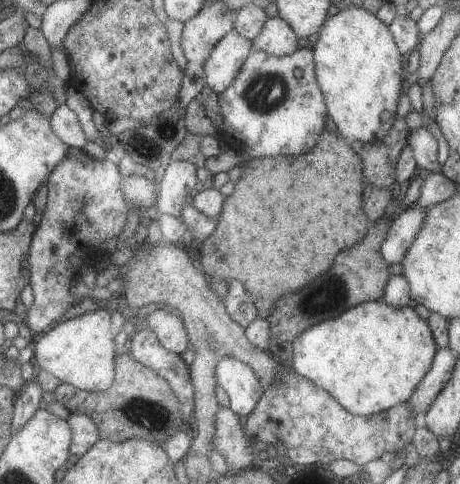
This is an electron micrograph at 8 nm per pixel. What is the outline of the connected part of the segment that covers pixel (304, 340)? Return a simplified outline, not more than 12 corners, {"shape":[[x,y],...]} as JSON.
{"shape":[[359,303],[287,364],[355,416],[406,402],[437,350],[409,306]]}

